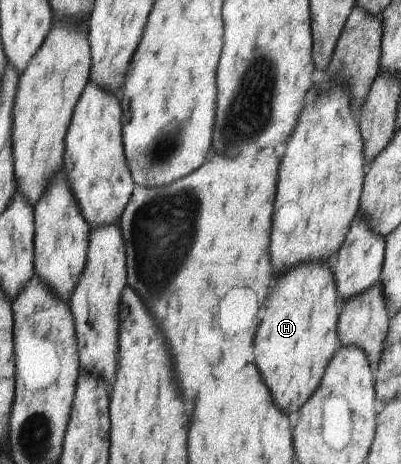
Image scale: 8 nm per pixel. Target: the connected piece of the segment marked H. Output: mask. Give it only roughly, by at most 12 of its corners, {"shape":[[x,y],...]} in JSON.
{"shape":[[327,262],[277,277],[255,367],[285,415],[339,347]]}

